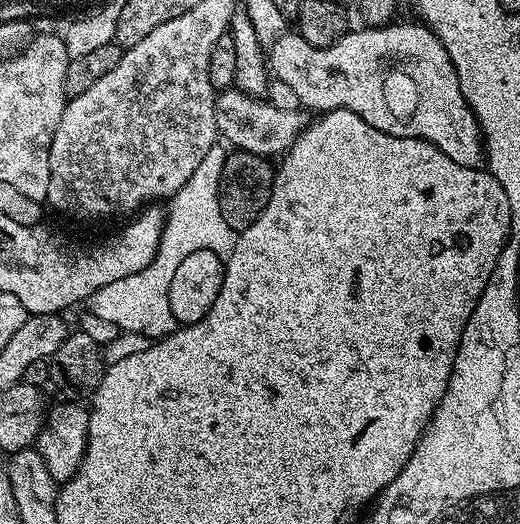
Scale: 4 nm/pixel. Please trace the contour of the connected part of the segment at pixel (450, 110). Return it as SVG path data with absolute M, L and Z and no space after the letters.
M391 22L380 28L362 26L359 32L347 30L325 50L310 46L297 31L286 30L269 45L268 68L273 79L293 89L303 109L315 108L318 114L337 108L352 110L352 114L364 118L368 126L384 134L426 140L448 154L452 162L460 162L460 166L469 168L479 167L484 160L484 137L478 119L474 117L469 102L460 90L452 58L448 58L448 50L444 50L440 38L436 38L434 32L421 22L413 23Z

